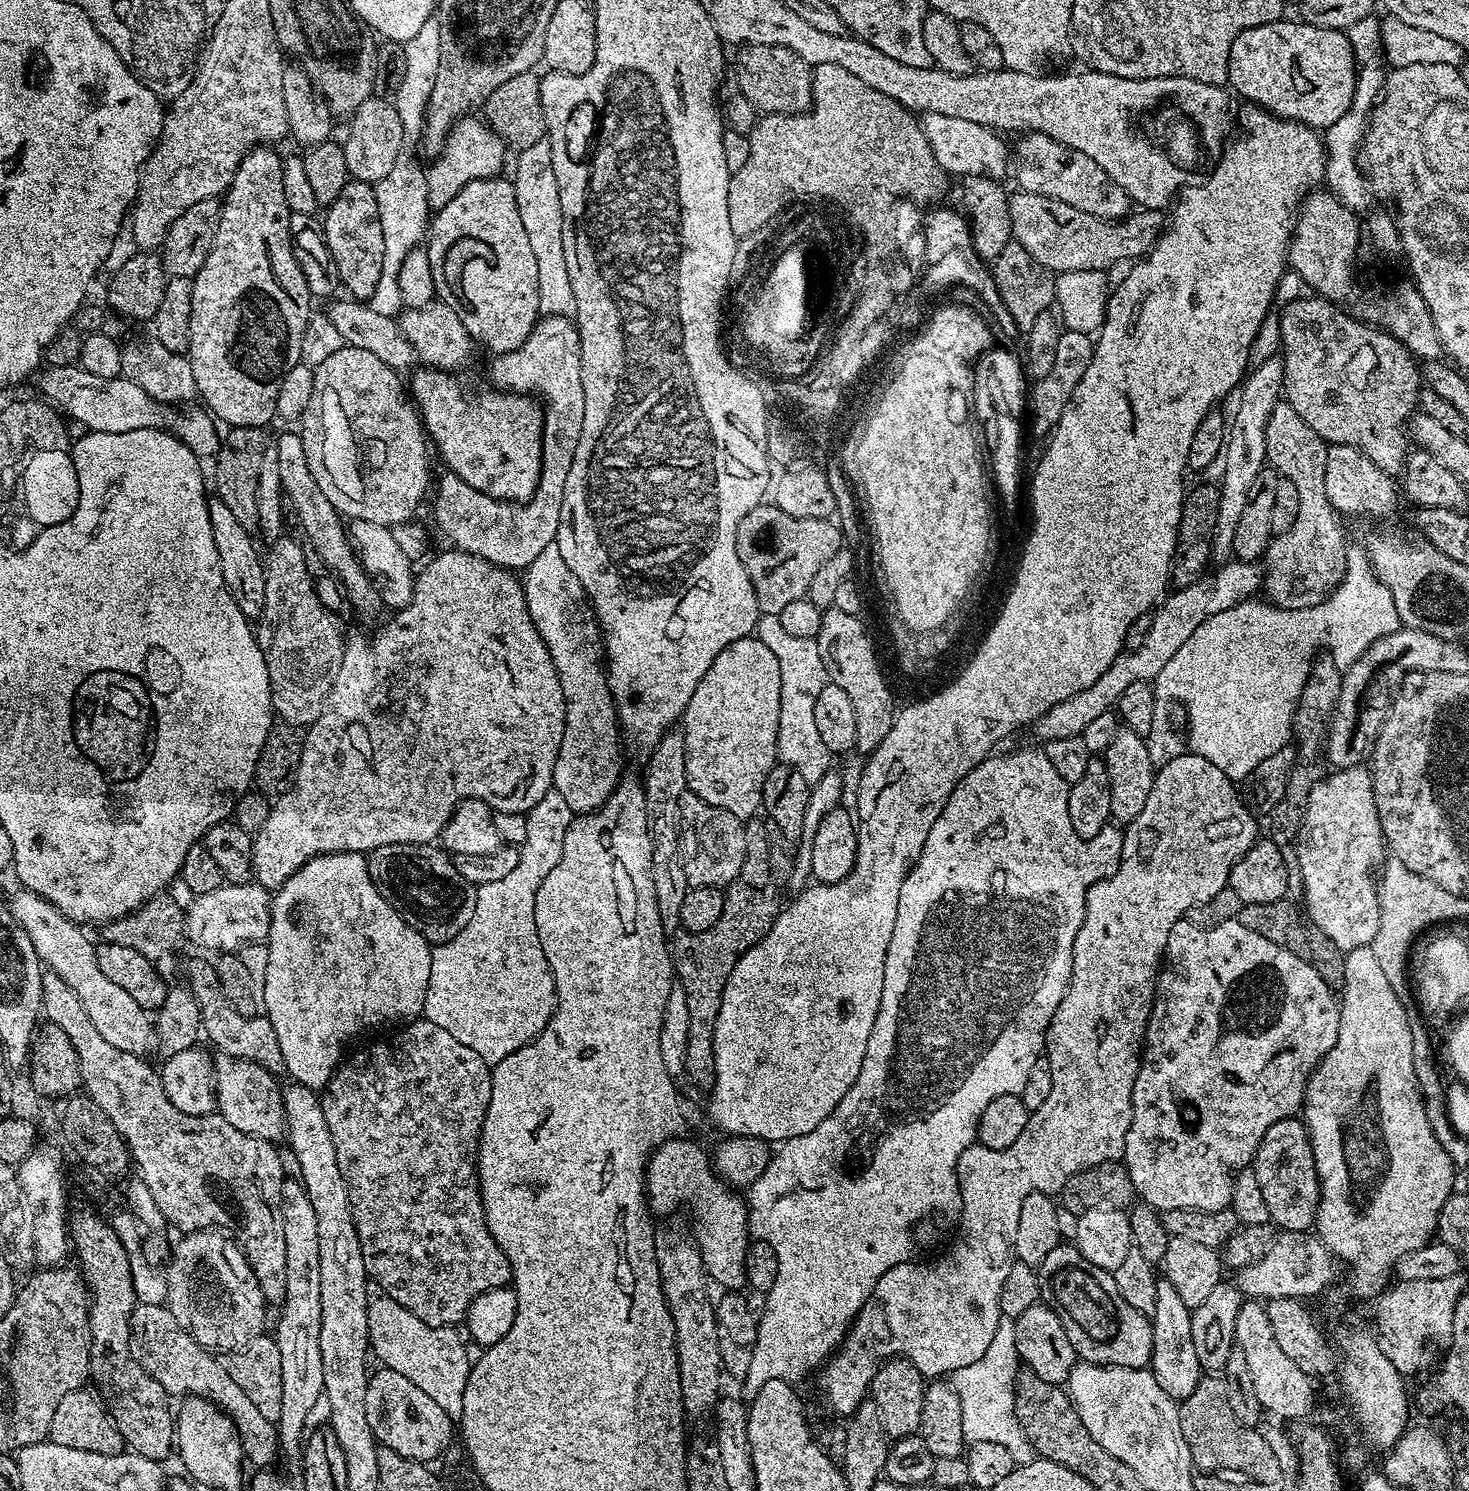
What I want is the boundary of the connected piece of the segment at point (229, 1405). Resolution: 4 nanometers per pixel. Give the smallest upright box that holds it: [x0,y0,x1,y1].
[131,1303,280,1470]

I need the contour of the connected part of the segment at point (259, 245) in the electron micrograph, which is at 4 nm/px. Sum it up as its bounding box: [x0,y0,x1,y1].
[186,146,310,429]

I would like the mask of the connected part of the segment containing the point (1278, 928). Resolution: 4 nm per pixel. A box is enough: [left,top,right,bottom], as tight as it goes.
[1238,898,1346,993]

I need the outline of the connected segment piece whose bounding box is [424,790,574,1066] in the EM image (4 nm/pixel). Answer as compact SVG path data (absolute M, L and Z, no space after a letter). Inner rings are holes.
M553 790L526 815L526 840L518 848L518 866L499 883L484 888L475 920L467 931L455 943L441 948L435 959L430 958L430 982L424 999L424 1006L432 1006L436 1018L438 1012L440 1016L454 1012L455 1034L462 1034L474 1046L474 1054L484 1054L490 1066L529 1044L548 1025L556 1009L555 995L544 996L548 963L534 926L534 898L542 878L562 858L562 842L574 814L566 806L566 798Z

